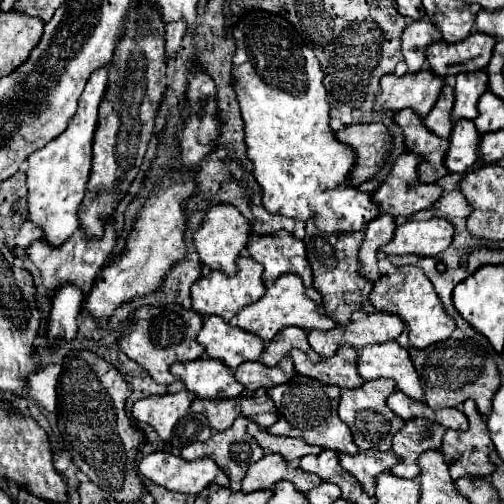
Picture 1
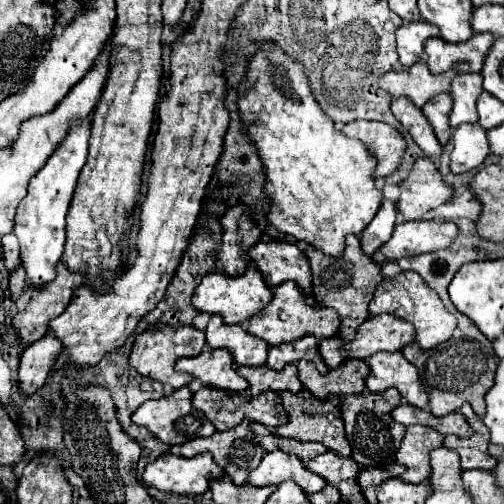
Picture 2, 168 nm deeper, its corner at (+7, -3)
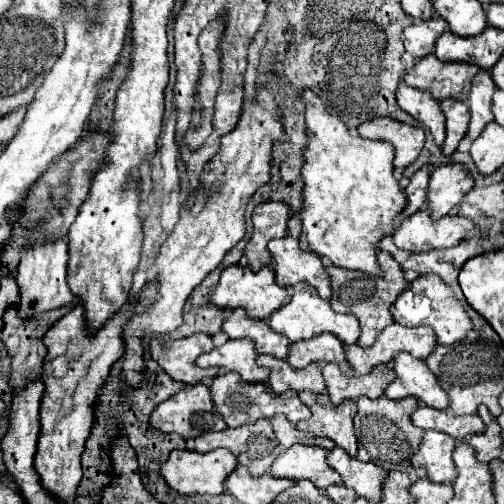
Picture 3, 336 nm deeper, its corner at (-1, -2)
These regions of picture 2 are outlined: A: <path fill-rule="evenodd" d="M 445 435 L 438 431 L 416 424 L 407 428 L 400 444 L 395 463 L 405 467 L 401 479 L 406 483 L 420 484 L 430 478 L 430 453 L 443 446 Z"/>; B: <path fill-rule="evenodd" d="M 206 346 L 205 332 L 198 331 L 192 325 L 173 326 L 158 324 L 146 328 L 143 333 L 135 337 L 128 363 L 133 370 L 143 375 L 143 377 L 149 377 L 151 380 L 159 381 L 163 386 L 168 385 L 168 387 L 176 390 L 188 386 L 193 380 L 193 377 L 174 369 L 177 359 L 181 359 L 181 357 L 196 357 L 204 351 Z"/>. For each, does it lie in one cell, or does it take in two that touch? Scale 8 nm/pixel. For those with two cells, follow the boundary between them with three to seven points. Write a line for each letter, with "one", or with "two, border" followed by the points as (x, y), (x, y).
A: one
B: one

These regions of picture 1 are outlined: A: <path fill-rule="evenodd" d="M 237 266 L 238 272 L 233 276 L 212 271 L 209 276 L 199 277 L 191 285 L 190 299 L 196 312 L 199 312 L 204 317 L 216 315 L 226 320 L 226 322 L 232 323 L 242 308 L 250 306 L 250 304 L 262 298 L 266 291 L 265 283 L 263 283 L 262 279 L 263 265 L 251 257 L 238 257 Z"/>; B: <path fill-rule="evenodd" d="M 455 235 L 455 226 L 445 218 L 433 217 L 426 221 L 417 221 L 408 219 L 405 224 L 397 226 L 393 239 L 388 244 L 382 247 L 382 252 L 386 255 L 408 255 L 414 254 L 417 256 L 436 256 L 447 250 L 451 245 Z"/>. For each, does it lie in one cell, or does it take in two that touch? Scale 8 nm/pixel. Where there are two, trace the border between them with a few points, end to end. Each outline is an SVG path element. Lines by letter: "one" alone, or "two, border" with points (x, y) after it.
A: one
B: one

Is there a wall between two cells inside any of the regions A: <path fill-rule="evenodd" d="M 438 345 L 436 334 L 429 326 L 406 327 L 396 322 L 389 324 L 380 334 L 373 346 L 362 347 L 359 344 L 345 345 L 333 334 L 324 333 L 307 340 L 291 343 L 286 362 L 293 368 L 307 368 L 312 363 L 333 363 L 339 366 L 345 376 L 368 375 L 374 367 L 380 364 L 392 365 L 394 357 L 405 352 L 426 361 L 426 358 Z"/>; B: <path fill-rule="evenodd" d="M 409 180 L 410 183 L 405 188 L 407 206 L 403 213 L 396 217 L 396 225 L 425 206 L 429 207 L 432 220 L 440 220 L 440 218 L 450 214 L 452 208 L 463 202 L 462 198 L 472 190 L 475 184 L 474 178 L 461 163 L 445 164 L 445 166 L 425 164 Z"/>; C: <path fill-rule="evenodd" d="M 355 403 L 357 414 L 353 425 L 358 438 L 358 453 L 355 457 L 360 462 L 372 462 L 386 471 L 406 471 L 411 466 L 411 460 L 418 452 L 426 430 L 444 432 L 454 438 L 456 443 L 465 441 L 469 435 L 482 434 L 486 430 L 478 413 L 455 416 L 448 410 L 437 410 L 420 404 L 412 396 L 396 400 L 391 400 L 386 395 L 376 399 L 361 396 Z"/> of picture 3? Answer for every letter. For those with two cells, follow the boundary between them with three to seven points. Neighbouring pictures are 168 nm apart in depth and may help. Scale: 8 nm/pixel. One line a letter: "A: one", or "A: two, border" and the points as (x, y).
A: two, border (345, 345), (344, 355), (354, 374)
B: two, border (434, 166), (428, 177), (426, 205)
C: two, border (420, 404), (410, 415), (410, 420), (425, 430)

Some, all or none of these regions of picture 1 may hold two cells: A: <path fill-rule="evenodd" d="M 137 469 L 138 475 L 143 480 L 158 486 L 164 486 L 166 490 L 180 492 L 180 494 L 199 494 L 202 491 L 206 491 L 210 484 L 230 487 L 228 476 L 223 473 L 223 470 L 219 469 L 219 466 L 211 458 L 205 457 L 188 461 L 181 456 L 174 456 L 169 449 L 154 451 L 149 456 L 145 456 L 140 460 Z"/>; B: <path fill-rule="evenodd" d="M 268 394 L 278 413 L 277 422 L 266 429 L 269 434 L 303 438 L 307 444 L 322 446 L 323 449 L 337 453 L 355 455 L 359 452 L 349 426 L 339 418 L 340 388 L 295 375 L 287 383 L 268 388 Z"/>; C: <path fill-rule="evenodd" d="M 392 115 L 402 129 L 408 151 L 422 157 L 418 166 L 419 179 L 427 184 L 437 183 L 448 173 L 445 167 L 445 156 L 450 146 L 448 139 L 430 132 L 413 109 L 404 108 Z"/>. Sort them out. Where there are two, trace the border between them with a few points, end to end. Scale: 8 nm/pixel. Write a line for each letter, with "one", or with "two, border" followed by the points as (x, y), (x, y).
A: one
B: one
C: one

